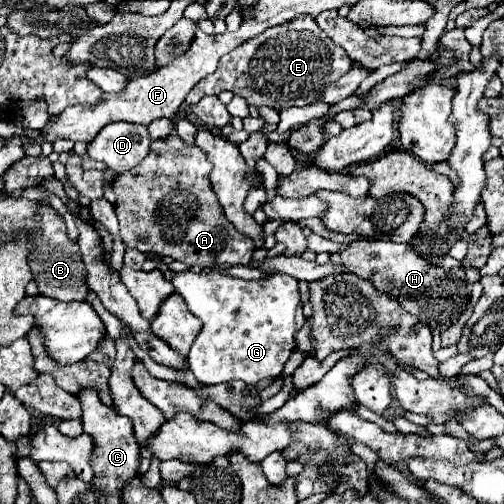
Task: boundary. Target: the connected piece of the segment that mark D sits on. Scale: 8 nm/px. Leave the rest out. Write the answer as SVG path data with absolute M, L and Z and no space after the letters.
M108 123L108 127L104 127L92 143L88 143L88 155L106 163L110 171L120 175L136 167L148 155L148 147L150 137L146 125Z

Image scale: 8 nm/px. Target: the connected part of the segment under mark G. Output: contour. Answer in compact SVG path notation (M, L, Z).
M176 273L172 279L174 289L184 297L188 309L200 317L202 331L188 353L188 367L196 375L196 379L204 385L228 383L232 379L240 379L248 385L258 385L262 379L276 379L282 375L282 369L296 349L294 345L294 311L300 303L298 281L290 275L268 275L260 281L244 281L236 277L228 277L222 273Z

